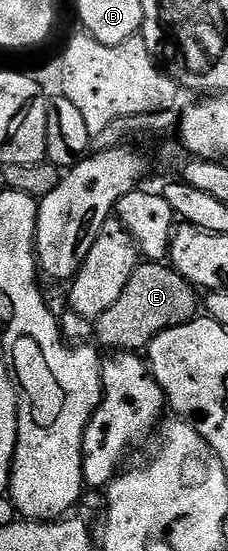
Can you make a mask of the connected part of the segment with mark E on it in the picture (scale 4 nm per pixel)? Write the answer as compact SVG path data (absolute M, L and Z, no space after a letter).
M144 261L133 272L117 302L94 321L96 343L100 347L111 348L113 352L144 351L161 332L179 327L196 317L199 310L197 294L196 287L172 270L170 265Z

